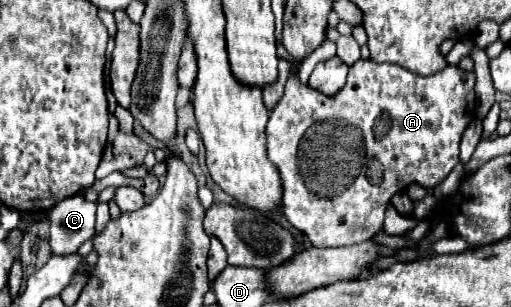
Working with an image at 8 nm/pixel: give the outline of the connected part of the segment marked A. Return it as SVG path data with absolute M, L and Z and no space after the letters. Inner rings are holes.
M357 60L349 68L347 84L337 96L325 96L299 84L297 70L285 86L285 96L273 108L265 130L267 156L275 164L283 182L283 214L297 230L305 232L317 248L351 246L373 238L383 228L385 208L395 192L417 182L435 188L459 162L459 142L463 130L476 117L473 72L447 66L433 76L417 76L401 66ZM309 130L309 164L301 154L301 142Z

